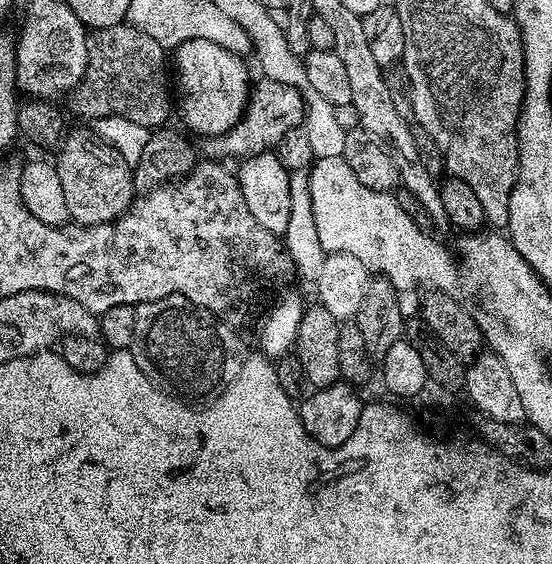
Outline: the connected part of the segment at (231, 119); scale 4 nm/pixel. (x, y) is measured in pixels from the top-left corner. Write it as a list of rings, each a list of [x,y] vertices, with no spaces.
[[[198,36],[181,42],[172,51],[171,66],[175,71],[175,94],[181,97],[181,118],[186,131],[208,136],[226,134],[241,119],[245,103],[249,101],[251,81],[249,70],[239,55],[212,42],[209,36]]]

